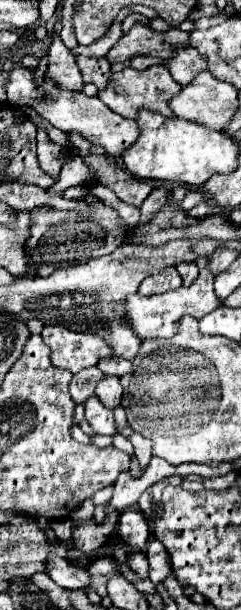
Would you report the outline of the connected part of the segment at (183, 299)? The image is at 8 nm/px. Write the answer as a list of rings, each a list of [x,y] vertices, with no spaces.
[[[200,256],[196,260],[196,266],[200,270],[198,280],[190,286],[190,288],[178,288],[166,294],[156,294],[156,296],[142,296],[142,294],[130,294],[124,302],[120,302],[120,306],[124,308],[124,320],[128,324],[128,328],[140,338],[140,340],[148,340],[148,338],[170,338],[176,332],[176,320],[184,314],[190,314],[194,318],[202,318],[206,316],[206,312],[212,312],[214,308],[218,308],[218,304],[222,304],[212,288],[212,280],[214,274],[208,268],[210,258],[208,256]]]

